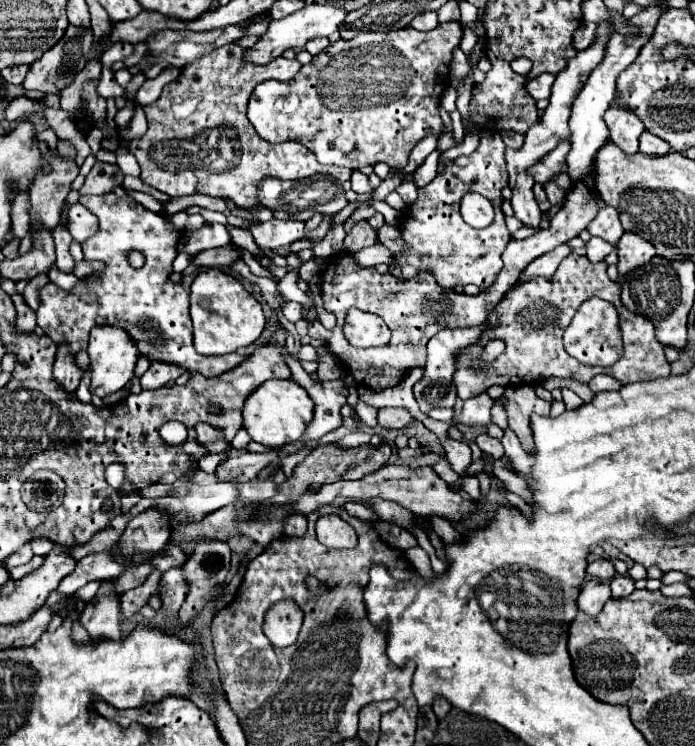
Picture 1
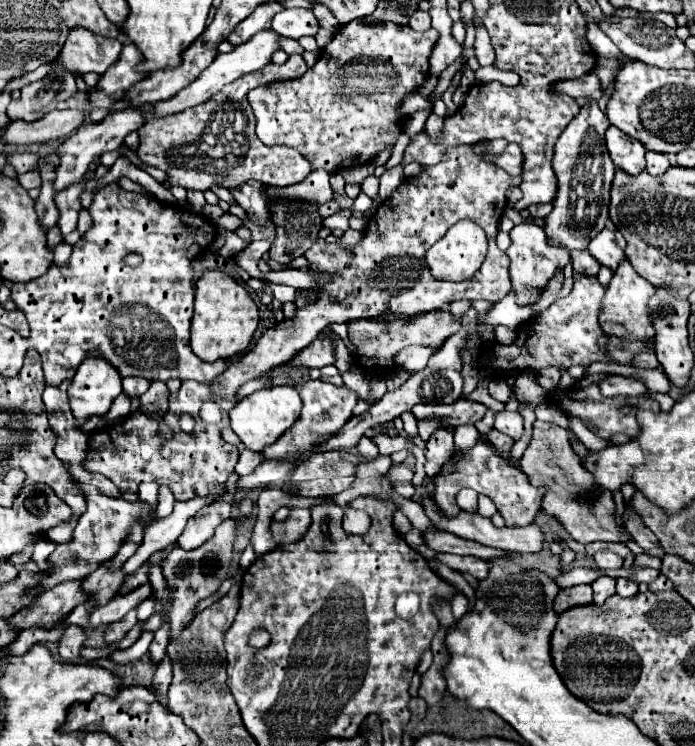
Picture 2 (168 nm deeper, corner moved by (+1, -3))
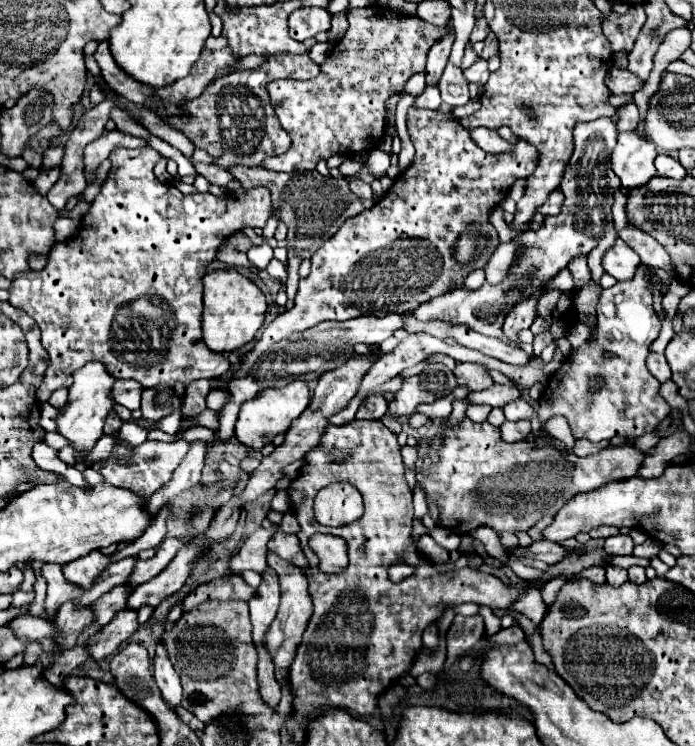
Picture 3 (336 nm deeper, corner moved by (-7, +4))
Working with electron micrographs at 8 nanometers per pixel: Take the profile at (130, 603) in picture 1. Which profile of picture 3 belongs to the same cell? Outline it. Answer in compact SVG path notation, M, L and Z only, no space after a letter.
M132 609L118 611L118 615L106 627L102 627L96 635L92 635L88 639L88 653L90 653L90 657L94 661L102 661L102 659L118 653L122 643L128 641L128 637L136 629L138 629L136 611L132 611Z

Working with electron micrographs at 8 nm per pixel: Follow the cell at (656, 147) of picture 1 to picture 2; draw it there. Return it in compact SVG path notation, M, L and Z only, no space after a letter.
M648 150L646 152L646 170L652 174L652 176L658 176L660 172L666 172L670 168L670 162L664 154L660 152L652 152Z

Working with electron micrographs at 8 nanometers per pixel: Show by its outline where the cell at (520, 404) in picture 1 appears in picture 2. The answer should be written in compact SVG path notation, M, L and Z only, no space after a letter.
M536 420L532 428L532 440L522 454L520 468L522 472L526 472L532 486L544 490L542 510L550 516L560 518L576 542L590 544L590 542L604 540L604 542L628 544L632 540L632 534L626 530L626 526L618 524L616 504L610 492L602 492L602 500L598 500L598 508L594 508L594 512L586 512L586 508L578 508L578 504L570 500L570 492L582 492L582 488L590 488L592 480L590 480L590 472L586 472L580 466L580 458L572 452L568 442L568 432L564 428L550 422Z

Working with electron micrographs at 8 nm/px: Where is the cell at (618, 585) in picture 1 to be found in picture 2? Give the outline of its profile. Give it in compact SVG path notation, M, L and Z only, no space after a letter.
M616 578L616 594L618 596L624 596L624 598L630 598L638 592L638 584L634 580L628 580L628 578Z

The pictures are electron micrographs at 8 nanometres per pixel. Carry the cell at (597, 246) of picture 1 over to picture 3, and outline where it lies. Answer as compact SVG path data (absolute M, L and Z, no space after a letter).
M576 257L568 265L572 277L574 277L574 289L582 289L590 281L590 269L586 265L586 257Z

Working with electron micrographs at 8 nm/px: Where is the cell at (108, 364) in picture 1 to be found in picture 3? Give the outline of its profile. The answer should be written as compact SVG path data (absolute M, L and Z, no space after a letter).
M90 361L74 373L74 383L68 389L68 401L60 409L60 417L56 415L56 433L60 433L70 441L70 447L74 449L76 459L88 455L94 449L96 441L104 435L102 427L106 421L106 415L114 407L114 399L110 397L112 383L114 379L110 377L110 373L106 373L106 369L102 369L102 365L98 365L98 361Z

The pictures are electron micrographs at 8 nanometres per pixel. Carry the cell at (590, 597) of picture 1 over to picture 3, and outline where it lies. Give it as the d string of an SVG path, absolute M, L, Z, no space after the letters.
M608 565L606 567L606 581L610 585L622 585L628 581L628 573L626 573L626 569L622 569L618 565Z

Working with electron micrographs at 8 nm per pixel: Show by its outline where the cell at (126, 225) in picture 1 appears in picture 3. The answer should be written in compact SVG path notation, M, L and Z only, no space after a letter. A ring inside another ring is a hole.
M150 145L142 149L114 149L108 155L112 163L108 179L84 215L80 233L50 249L48 265L42 273L18 273L12 279L8 303L26 311L36 321L42 331L42 347L50 355L44 381L36 391L38 403L48 401L56 389L68 389L72 385L72 373L88 361L100 361L112 377L134 379L142 389L156 389L160 385L172 389L176 383L188 387L198 379L220 377L230 367L224 355L206 349L202 341L204 273L196 273L196 267L206 267L213 261L218 247L230 235L244 227L266 225L272 211L270 191L266 187L254 187L242 197L214 197L212 193L184 195L174 185L164 185L156 179L154 165L160 157ZM140 299L150 299L150 313L132 309L132 303Z

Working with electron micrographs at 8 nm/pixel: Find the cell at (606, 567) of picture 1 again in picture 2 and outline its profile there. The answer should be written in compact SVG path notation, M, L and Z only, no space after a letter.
M596 552L594 554L594 560L596 560L596 566L600 568L600 570L616 570L616 568L620 568L622 566L622 558L618 556L618 554L614 554L614 552Z

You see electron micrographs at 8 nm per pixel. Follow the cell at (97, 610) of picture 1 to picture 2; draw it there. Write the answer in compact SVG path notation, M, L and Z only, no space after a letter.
M78 626L68 628L68 630L64 632L62 640L60 640L60 656L62 656L64 660L68 660L68 662L78 660L78 654L80 654L80 650L84 648L86 638L88 638L88 636L86 636L86 632L84 632L82 628L78 628Z

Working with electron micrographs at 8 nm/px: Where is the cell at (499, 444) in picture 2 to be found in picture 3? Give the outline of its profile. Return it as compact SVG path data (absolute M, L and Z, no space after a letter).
M504 421L500 427L502 439L514 443L514 441L524 441L530 435L530 421Z

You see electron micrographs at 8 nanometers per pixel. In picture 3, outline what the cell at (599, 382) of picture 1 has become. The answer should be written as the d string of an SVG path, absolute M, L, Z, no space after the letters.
M650 353L648 357L648 367L650 367L650 373L660 381L668 381L670 379L670 365L666 361L664 355L658 355L658 353Z

